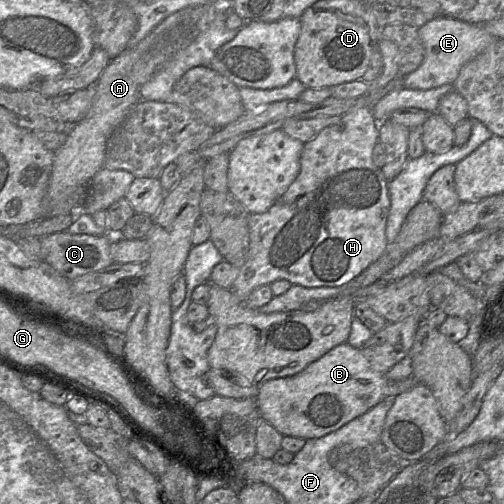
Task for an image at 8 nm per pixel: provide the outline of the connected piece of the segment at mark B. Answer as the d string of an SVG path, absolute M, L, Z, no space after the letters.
M340 344L300 373L271 379L259 386L256 402L262 419L283 436L314 439L337 431L389 396L398 396L419 383L413 376L391 381L375 371L362 350Z

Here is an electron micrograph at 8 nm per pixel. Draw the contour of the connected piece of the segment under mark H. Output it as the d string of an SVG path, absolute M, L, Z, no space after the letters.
M383 39L378 43L383 68L379 76L369 83L369 91L363 98L363 103L355 105L339 122L325 128L305 143L301 154L301 170L295 181L267 212L250 215L249 250L231 287L239 300L246 301L256 288L281 279L304 287L345 286L385 252L388 245L386 222L390 209L389 181L373 161L373 150L379 142L380 123L373 115L371 95L402 75L398 66L399 52L396 44Z

